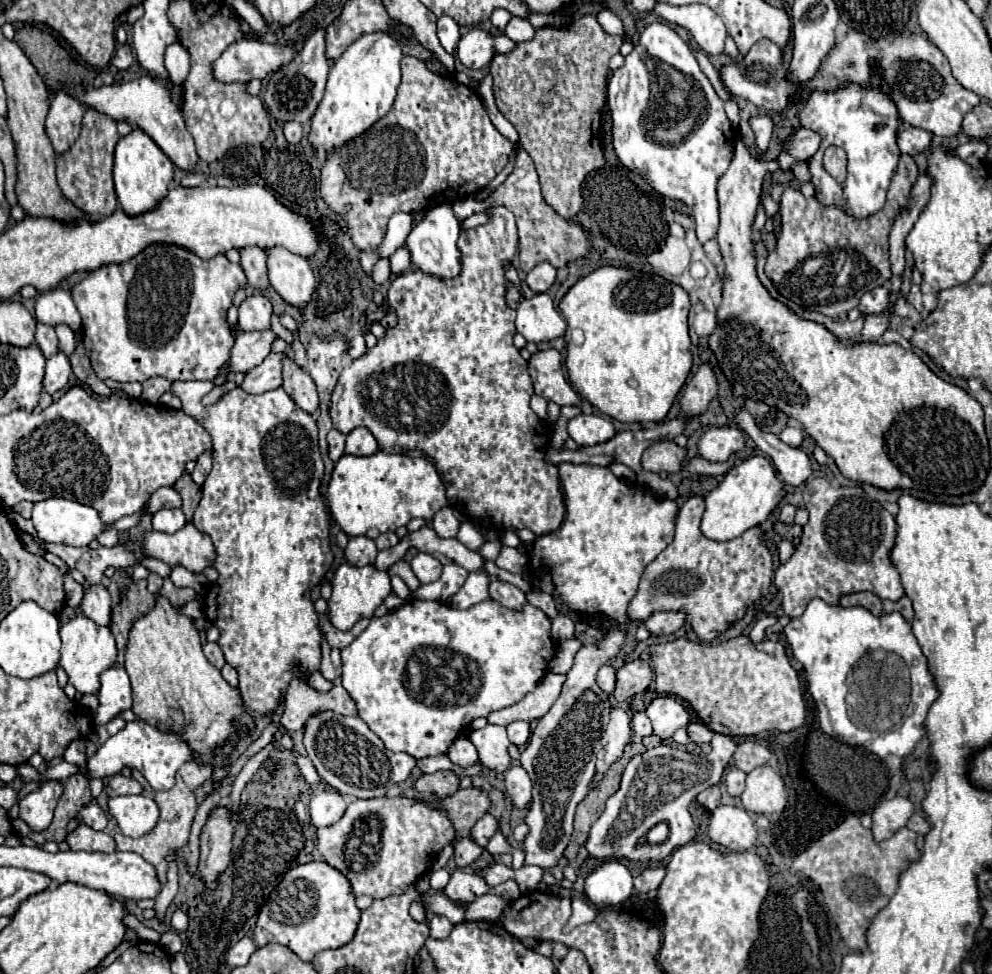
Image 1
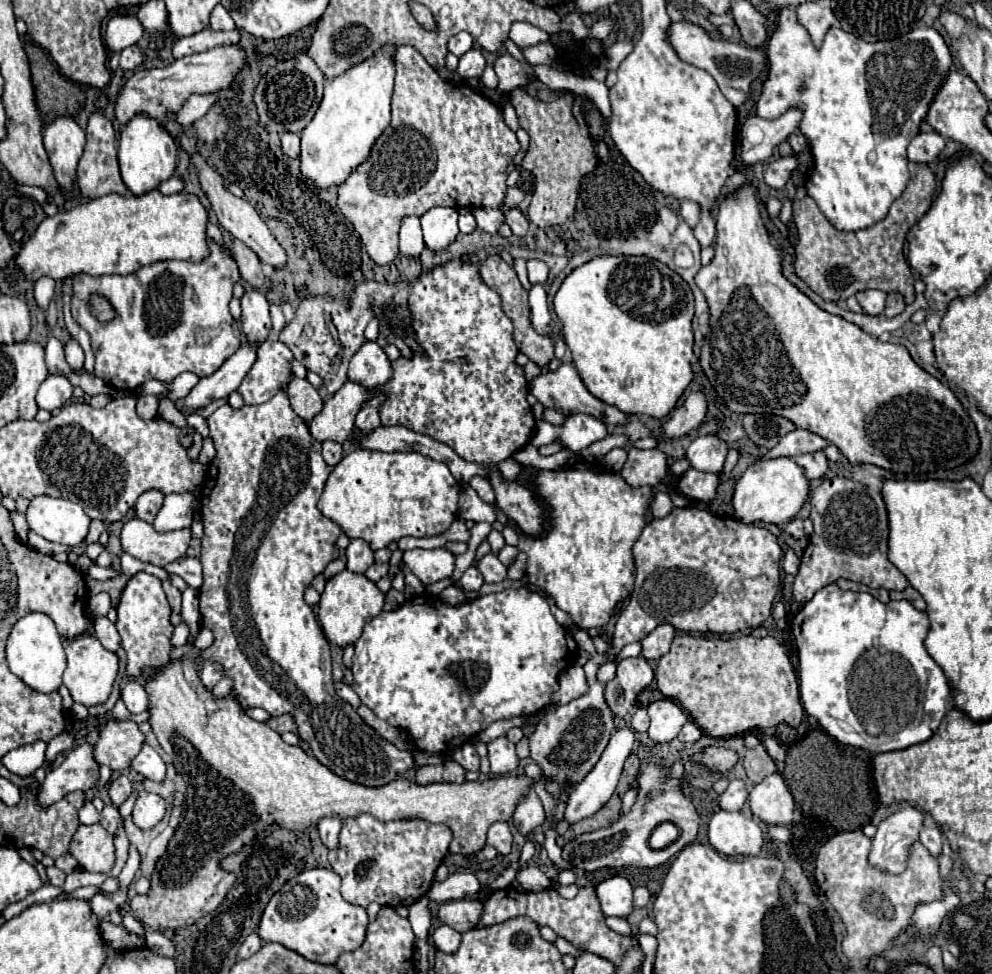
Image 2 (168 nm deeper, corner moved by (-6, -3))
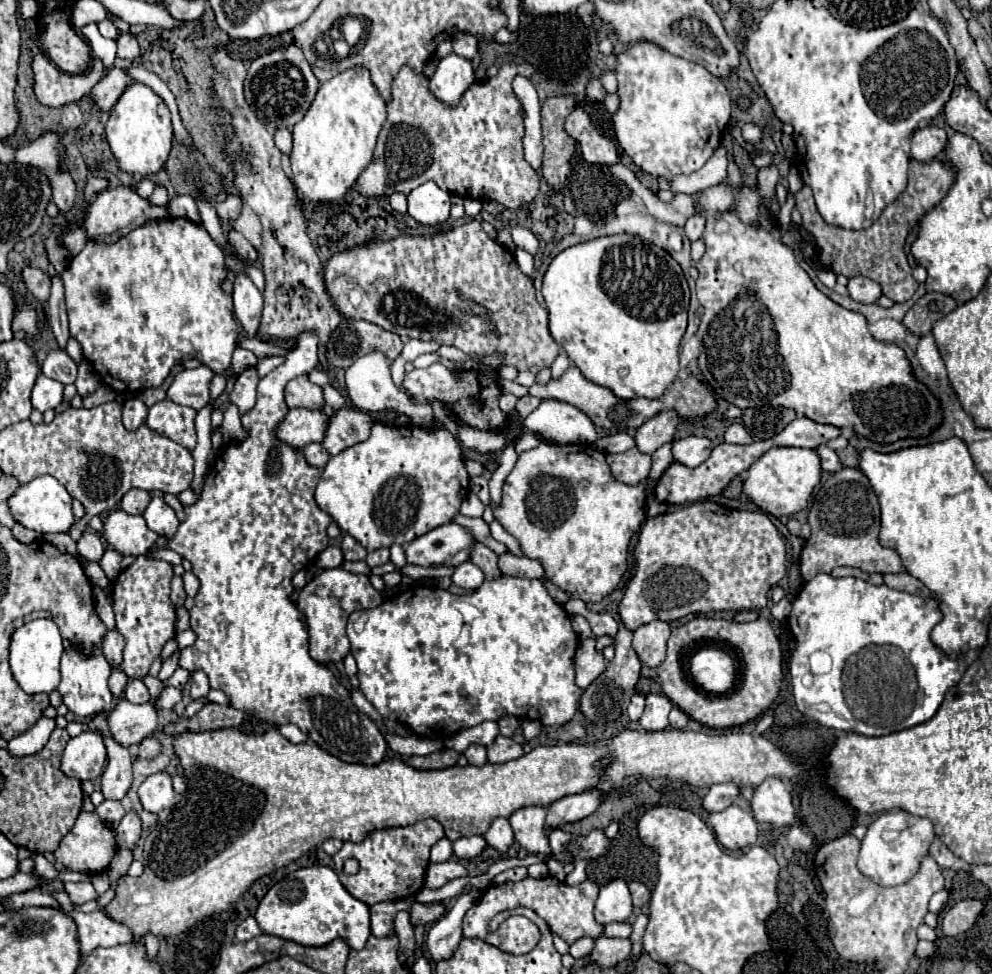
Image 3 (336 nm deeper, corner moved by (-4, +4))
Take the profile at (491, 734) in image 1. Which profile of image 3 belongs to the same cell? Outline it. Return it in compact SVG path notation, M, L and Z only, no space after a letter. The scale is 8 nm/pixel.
M497 736L493 740L493 744L487 746L487 760L491 764L503 764L503 762L515 760L519 756L523 756L523 746L517 744L513 738Z

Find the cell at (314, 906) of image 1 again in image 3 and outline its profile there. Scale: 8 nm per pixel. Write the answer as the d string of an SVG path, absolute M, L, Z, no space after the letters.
M309 866L287 874L263 896L255 920L265 934L293 940L303 946L323 946L341 938L349 948L361 950L371 934L369 906L353 898L343 888L333 868L327 866Z

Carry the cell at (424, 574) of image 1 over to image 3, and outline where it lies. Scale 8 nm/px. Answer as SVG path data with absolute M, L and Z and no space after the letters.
M443 524L415 538L407 550L407 562L415 566L459 566L469 558L473 538L459 524Z

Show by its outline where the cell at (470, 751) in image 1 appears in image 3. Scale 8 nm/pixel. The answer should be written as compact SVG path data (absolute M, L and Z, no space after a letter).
M471 744L471 746L463 752L463 756L465 756L467 762L473 764L473 766L483 766L483 764L487 764L487 752L485 752L485 746L481 746L481 744Z

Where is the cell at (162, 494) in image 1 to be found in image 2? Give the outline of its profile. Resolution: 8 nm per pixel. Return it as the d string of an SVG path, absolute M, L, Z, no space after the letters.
M147 491L147 493L143 493L135 501L135 507L133 507L137 519L143 519L147 523L153 523L157 511L161 509L161 503L163 503L163 495L159 491Z

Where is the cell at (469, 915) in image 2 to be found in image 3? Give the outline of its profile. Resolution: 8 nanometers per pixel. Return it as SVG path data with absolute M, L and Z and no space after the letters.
M415 902L413 904L413 910L411 910L411 924L417 926L417 924L431 924L435 920L439 920L439 916L445 914L445 904L443 902L435 902L435 904L419 904Z

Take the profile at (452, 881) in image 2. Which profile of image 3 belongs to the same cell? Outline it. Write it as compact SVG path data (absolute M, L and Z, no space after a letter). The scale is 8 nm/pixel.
M447 860L441 864L431 862L425 872L425 888L437 890L437 888L445 886L447 882L451 882L455 878L463 878L463 876L467 876L467 868L455 860Z

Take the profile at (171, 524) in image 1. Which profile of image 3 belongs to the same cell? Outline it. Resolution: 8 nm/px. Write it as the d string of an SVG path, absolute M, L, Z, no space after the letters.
M153 498L149 502L149 506L147 506L147 510L145 510L143 516L147 520L147 526L153 532L157 532L157 534L161 534L165 538L173 536L175 530L177 530L177 526L179 526L175 510L163 498Z

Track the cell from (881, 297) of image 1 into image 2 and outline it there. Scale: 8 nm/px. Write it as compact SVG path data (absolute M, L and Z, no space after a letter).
M867 289L867 291L859 291L855 297L857 297L859 305L863 307L863 311L865 311L867 315L881 315L883 309L885 309L887 293L883 293L883 291Z

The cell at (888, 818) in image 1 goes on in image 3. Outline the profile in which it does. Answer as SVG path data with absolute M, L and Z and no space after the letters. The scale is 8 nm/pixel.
M891 810L881 814L869 828L861 842L859 870L881 886L899 886L907 882L921 864L921 858L929 852L929 844L935 838L933 824L927 818L909 814L905 810Z

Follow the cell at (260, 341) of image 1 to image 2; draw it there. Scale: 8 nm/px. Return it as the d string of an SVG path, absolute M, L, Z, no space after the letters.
M251 343L241 345L213 375L201 377L199 383L185 397L177 399L175 407L181 413L191 415L213 403L215 399L227 397L231 391L235 391L241 385L243 377L253 367L257 357L257 347L259 345L251 345Z

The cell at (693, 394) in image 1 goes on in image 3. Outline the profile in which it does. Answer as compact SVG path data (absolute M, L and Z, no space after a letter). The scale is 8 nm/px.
M675 410L659 412L651 420L647 420L641 428L637 428L637 432L635 432L637 448L641 452L653 454L659 446L673 440L673 436L677 432L677 424L679 424L679 414Z

